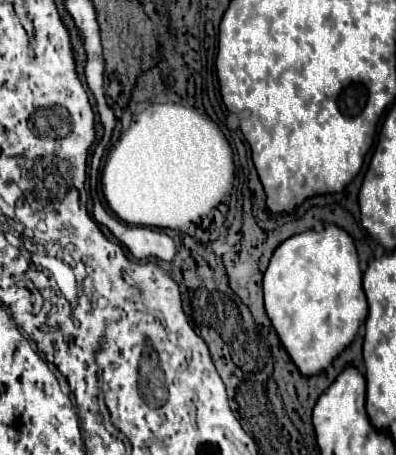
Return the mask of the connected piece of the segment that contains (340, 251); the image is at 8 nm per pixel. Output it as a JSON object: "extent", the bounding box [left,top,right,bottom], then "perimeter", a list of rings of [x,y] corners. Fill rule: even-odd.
{"extent":[264,226,368,378],"perimeter":[[[328,226],[322,232],[302,232],[284,240],[264,272],[264,308],[280,344],[302,376],[312,378],[330,368],[368,316],[352,238],[336,226]]]}

